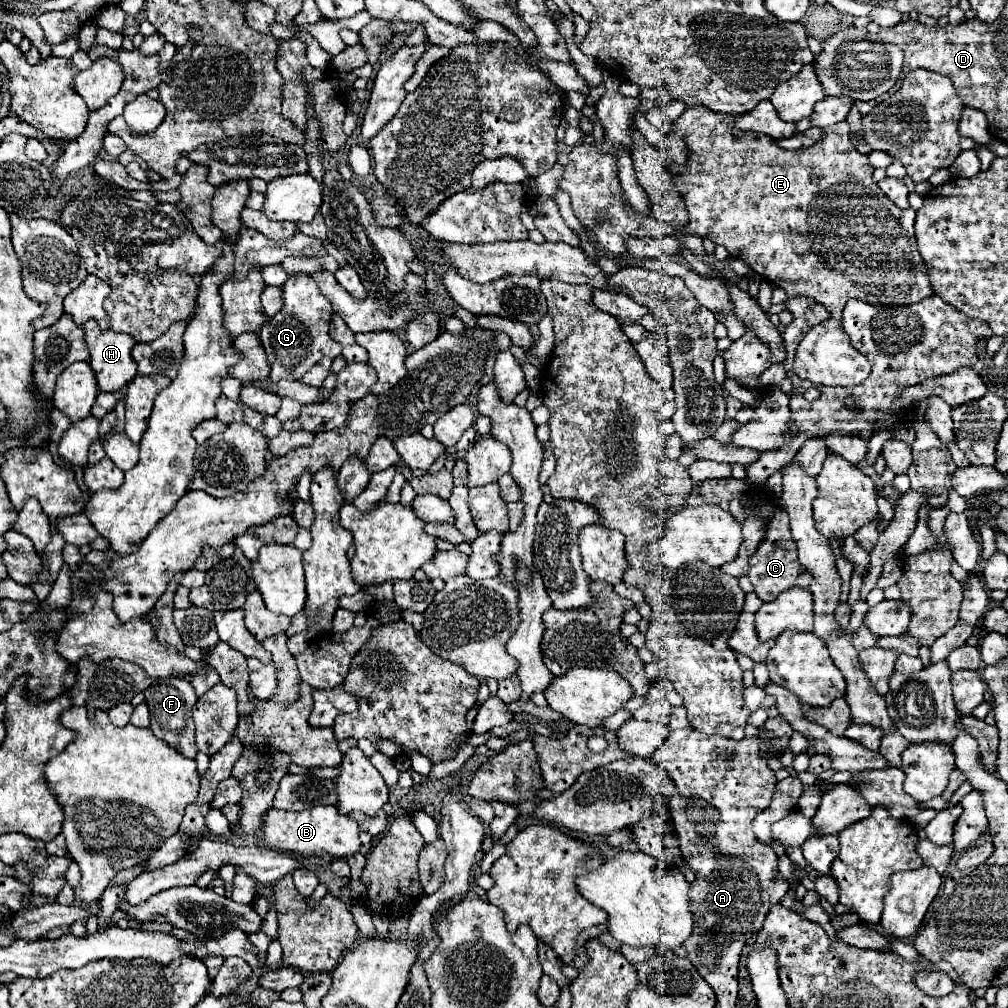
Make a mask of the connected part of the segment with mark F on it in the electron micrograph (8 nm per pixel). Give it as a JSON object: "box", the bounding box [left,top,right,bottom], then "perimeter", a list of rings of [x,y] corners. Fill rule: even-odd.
{"box":[144,678,198,758],"perimeter":[[[186,678],[156,680],[152,686],[148,686],[144,690],[144,702],[148,704],[150,716],[152,716],[150,730],[188,758],[194,758],[198,752],[198,748],[194,744],[194,722],[192,722],[192,706],[196,700],[198,698],[192,692],[192,686]]]}

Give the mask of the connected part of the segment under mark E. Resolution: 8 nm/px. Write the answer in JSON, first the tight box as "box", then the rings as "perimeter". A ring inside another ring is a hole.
{"box":[664,106,932,312],"perimeter":[[[696,106],[696,108],[686,108],[686,112],[674,120],[674,128],[672,132],[664,138],[668,144],[666,156],[670,160],[668,166],[668,174],[672,178],[674,188],[680,192],[682,200],[686,202],[686,210],[690,214],[688,224],[683,227],[683,234],[694,234],[700,238],[710,238],[716,244],[722,244],[732,258],[740,258],[744,260],[756,274],[764,276],[770,284],[780,286],[786,290],[788,296],[808,296],[814,298],[816,302],[824,304],[826,310],[832,312],[842,312],[844,304],[850,298],[858,298],[870,304],[884,304],[884,306],[892,306],[892,304],[916,304],[928,296],[932,296],[932,288],[926,276],[926,264],[916,248],[916,238],[914,238],[914,216],[916,212],[912,208],[908,210],[900,210],[896,208],[896,204],[892,204],[884,192],[878,188],[878,184],[872,180],[872,172],[874,168],[868,164],[868,158],[864,154],[860,154],[852,140],[850,140],[850,128],[846,124],[846,120],[842,120],[840,124],[834,124],[832,128],[824,128],[824,136],[822,142],[814,144],[812,148],[804,148],[804,150],[784,150],[778,146],[776,140],[758,134],[758,132],[742,132],[734,126],[734,122],[740,116],[724,116],[720,112],[712,112],[710,108],[704,106]]]}

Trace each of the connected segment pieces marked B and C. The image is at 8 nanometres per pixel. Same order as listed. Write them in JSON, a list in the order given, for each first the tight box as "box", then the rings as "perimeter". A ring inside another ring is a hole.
[{"box":[262,806,360,858],"perimeter":[[[314,806],[312,810],[302,812],[270,808],[268,814],[264,814],[264,826],[262,826],[262,836],[268,848],[274,848],[278,852],[292,852],[304,858],[316,856],[320,852],[328,852],[334,858],[352,856],[360,850],[358,832],[360,830],[356,820],[352,816],[340,814],[336,806]]]},{"box":[750,498,814,600],"perimeter":[[[772,498],[772,518],[766,520],[766,538],[760,542],[758,550],[750,556],[750,582],[754,586],[754,592],[764,600],[774,600],[776,594],[798,586],[798,588],[810,588],[814,576],[812,572],[808,572],[808,568],[804,568],[798,562],[798,552],[796,552],[796,542],[790,536],[790,520],[788,520],[788,512],[784,512],[784,508],[780,506],[780,502],[776,498]]]}]

